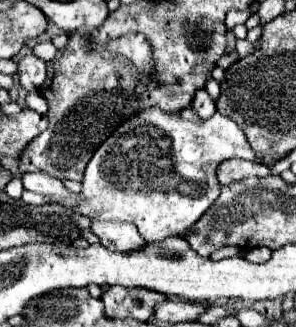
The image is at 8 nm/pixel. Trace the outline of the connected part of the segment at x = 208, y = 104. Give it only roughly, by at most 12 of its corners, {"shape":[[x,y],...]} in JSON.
{"shape":[[205,90],[195,94],[191,110],[199,118],[217,112],[213,98]]}

